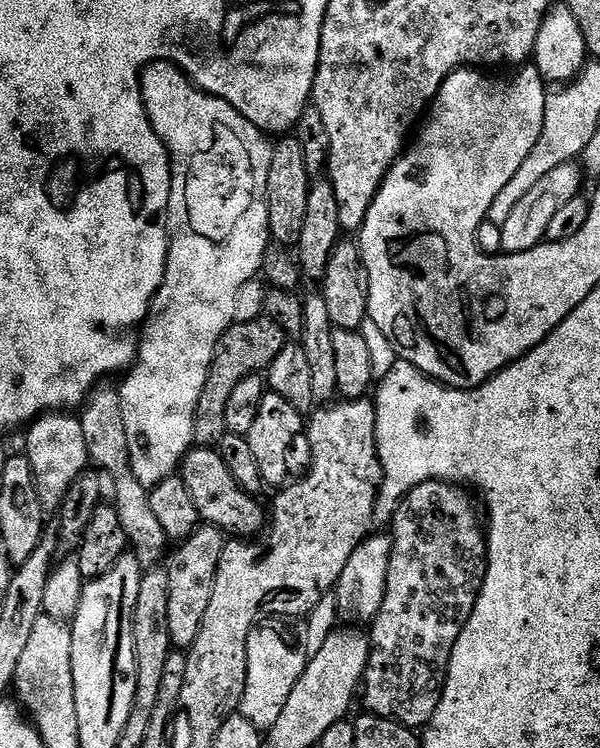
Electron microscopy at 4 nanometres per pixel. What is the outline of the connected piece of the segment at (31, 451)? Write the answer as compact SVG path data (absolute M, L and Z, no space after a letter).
M67 411L49 412L31 421L26 455L34 470L34 486L38 490L38 502L45 513L52 514L64 503L70 486L89 467L86 437L82 434L79 415Z

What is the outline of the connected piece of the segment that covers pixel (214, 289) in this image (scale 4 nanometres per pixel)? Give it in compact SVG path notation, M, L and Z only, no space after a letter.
M155 60L147 64L140 74L140 93L144 99L144 109L152 129L162 138L162 142L168 151L168 158L172 161L172 193L168 203L166 219L168 222L168 261L166 262L166 274L162 278L162 286L156 291L156 297L152 299L152 305L148 308L148 316L142 325L140 343L136 349L136 363L123 377L124 384L119 385L120 401L122 402L122 422L126 422L126 442L130 442L130 462L132 473L138 482L145 486L155 486L165 480L167 476L177 475L178 469L184 463L184 456L194 444L194 414L198 410L198 398L202 398L202 390L206 386L208 371L214 358L214 350L222 338L222 334L234 322L234 298L238 295L238 289L251 280L261 275L263 258L270 247L270 237L267 222L267 178L270 171L270 158L272 157L273 141L258 126L254 126L230 102L222 98L212 96L196 87L188 75L175 64L169 64L167 60Z

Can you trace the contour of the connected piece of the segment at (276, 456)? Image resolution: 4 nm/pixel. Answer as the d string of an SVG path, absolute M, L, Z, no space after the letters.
M265 391L262 406L258 406L254 427L247 438L250 442L250 451L254 453L254 458L258 462L258 470L262 470L265 485L287 485L293 478L307 473L312 467L312 447L308 441L305 413L294 410L294 406L286 402L286 398L282 398L274 391Z

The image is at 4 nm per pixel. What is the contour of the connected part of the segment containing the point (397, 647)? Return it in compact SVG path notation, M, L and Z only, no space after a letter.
M431 480L411 488L407 496L392 515L390 521L390 535L392 537L392 557L390 558L390 570L386 574L386 598L382 598L382 610L370 625L371 650L369 654L368 668L365 670L362 683L362 696L364 704L369 713L373 716L384 716L387 720L397 720L413 730L423 729L430 722L434 710L438 710L440 694L444 691L444 683L448 677L448 667L454 646L478 602L478 594L484 585L484 575L488 569L488 538L485 525L482 523L482 516L476 513L477 501L465 491L461 485L442 480Z

